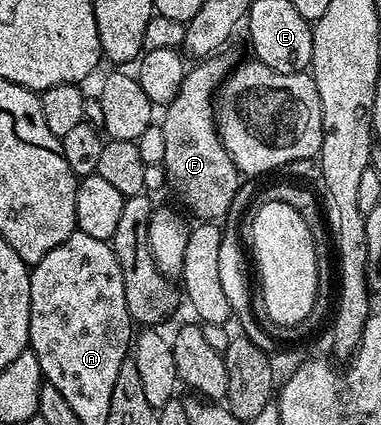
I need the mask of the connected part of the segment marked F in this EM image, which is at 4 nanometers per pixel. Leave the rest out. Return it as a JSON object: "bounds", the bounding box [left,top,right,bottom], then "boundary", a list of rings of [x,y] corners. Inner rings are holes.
{"bounds":[161,51,241,223],"boundary":[[[219,51],[192,64],[181,83],[181,91],[162,110],[161,124],[165,131],[164,171],[170,188],[179,192],[179,197],[191,208],[190,216],[203,223],[215,223],[226,218],[230,204],[240,196],[241,174],[233,163],[229,151],[219,137],[215,120],[217,94],[224,81],[231,76],[233,64]]]}

